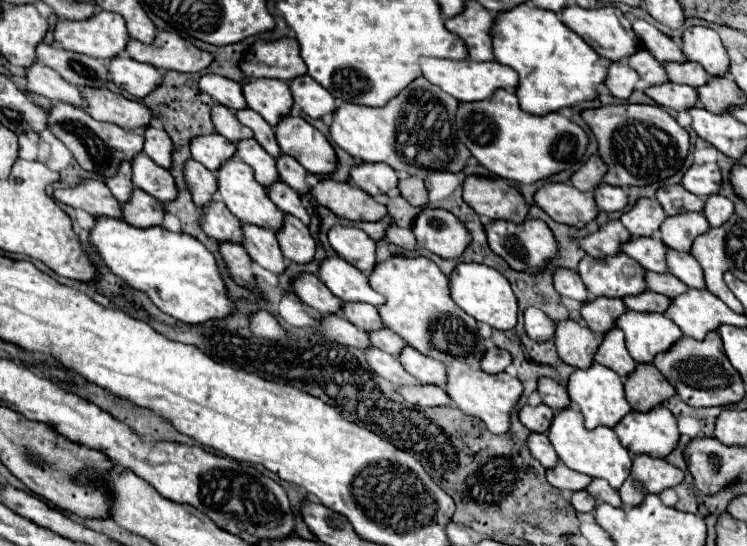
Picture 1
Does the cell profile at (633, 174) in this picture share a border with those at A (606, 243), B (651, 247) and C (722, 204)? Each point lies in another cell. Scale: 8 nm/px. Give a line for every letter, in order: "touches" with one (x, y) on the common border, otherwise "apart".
A: apart
B: apart
C: apart

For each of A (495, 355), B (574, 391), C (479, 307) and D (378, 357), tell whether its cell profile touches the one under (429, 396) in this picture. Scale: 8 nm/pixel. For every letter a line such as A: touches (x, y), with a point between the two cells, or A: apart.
A: apart
B: apart
C: apart
D: touches (410, 384)

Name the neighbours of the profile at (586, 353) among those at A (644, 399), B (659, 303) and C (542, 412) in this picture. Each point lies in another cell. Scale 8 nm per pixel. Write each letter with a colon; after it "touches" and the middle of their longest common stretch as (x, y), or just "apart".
A: apart
B: apart
C: apart

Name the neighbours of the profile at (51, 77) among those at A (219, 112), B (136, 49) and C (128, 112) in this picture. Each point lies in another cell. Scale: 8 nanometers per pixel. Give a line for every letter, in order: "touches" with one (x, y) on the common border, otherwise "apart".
A: apart
B: apart
C: touches (82, 97)

